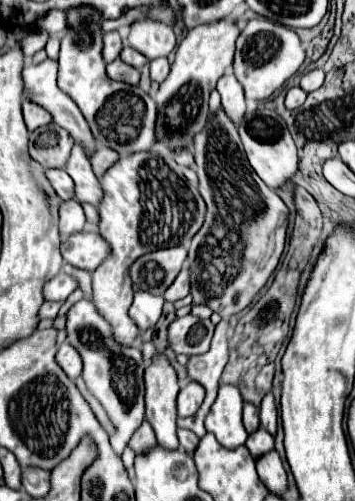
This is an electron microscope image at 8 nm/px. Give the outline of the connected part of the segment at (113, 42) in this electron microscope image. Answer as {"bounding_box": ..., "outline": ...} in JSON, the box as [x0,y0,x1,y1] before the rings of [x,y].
{"bounding_box":[102,31,122,63],"outline":[[[110,31],[110,33],[106,33],[106,35],[102,37],[102,41],[104,41],[104,45],[102,45],[102,59],[104,59],[106,63],[118,59],[118,53],[122,51],[120,35],[118,35],[116,31]]]}

